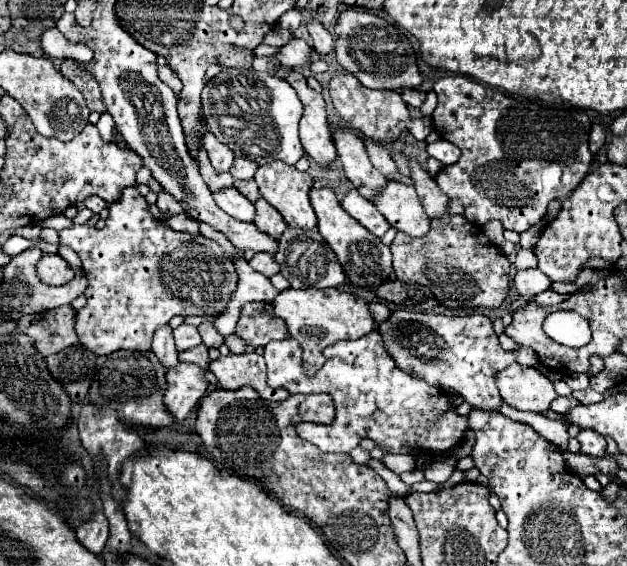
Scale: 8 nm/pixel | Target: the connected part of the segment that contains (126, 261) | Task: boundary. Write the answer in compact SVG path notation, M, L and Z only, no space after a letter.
M126 187L118 203L108 207L104 229L98 231L89 229L87 224L73 224L60 231L60 245L68 245L82 259L82 269L88 279L88 287L84 291L88 303L76 313L74 327L78 341L94 355L108 355L120 349L148 351L154 331L176 315L188 317L224 313L238 283L234 263L226 257L224 249L216 241L204 235L182 235L180 231L174 231L148 211L148 201L138 193L136 187Z

